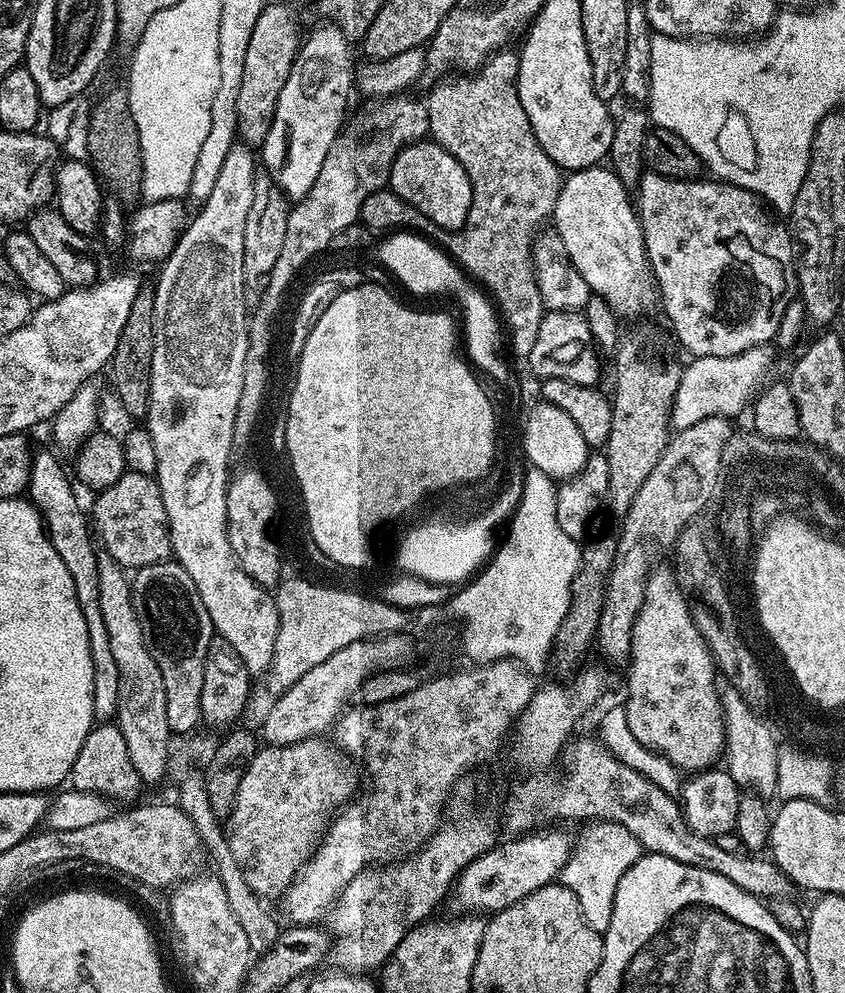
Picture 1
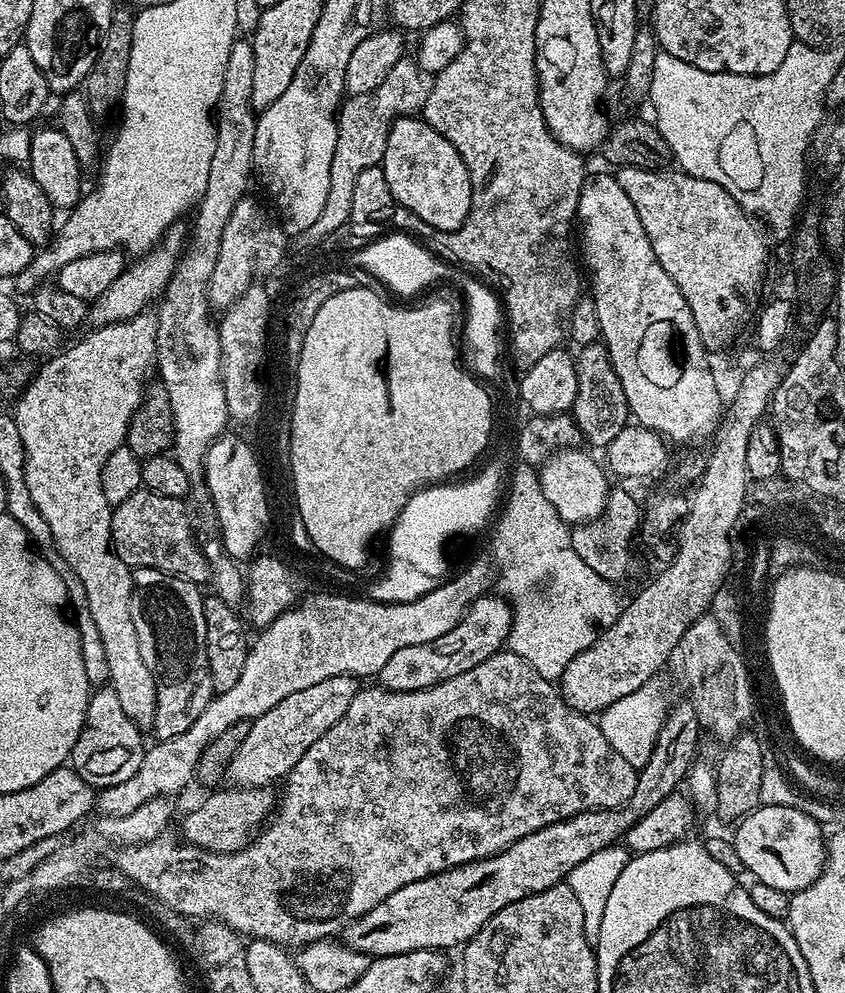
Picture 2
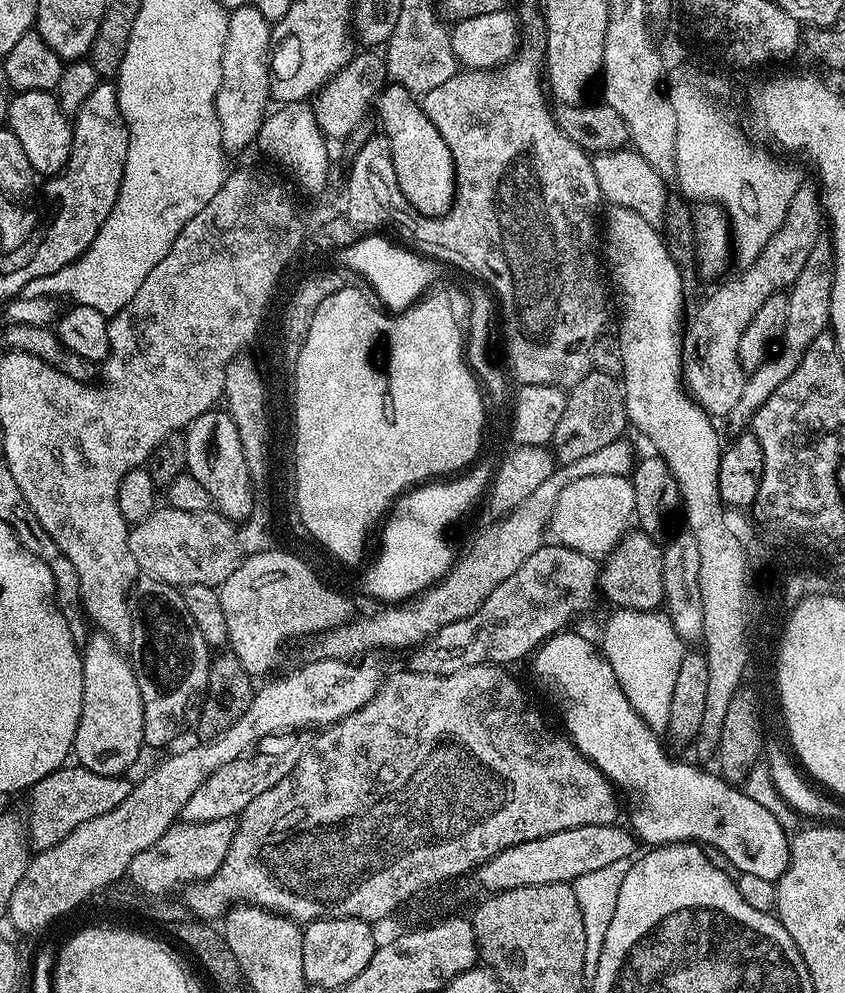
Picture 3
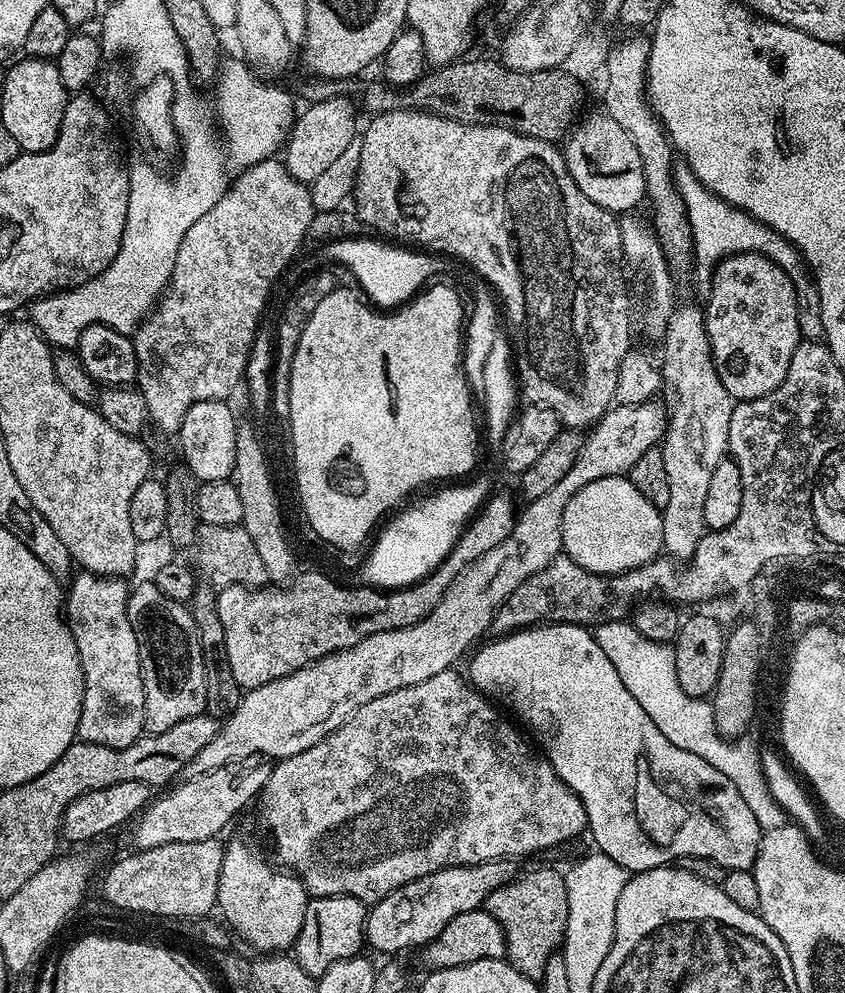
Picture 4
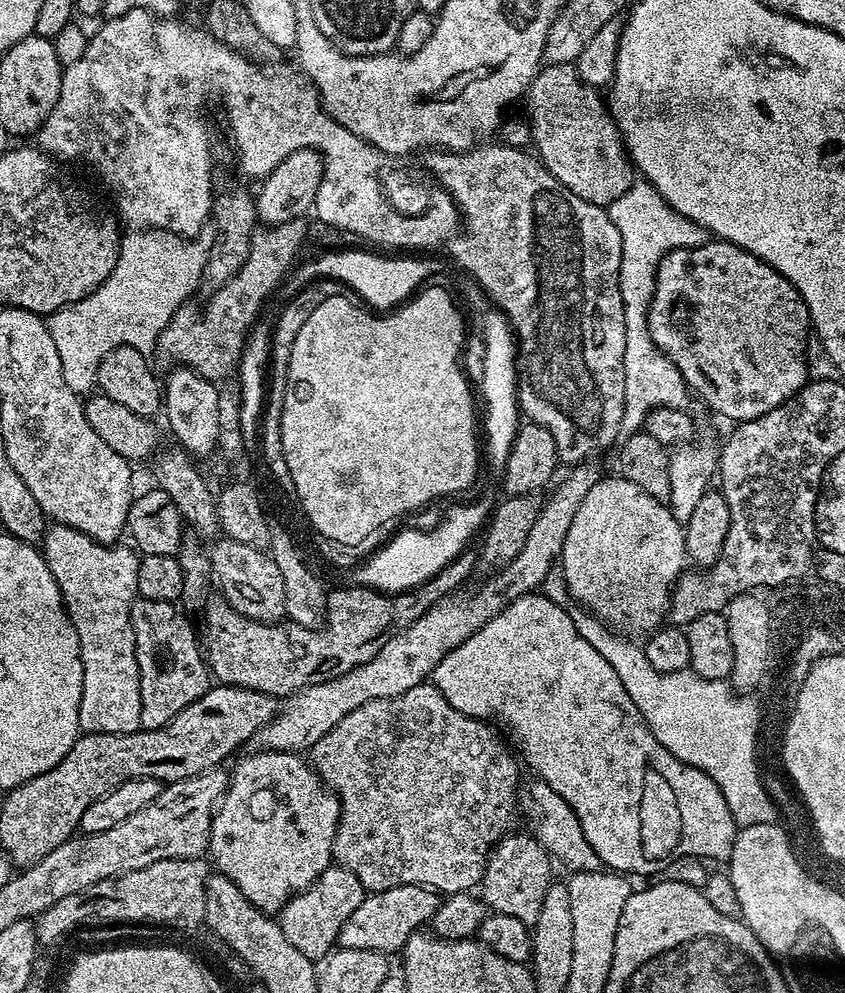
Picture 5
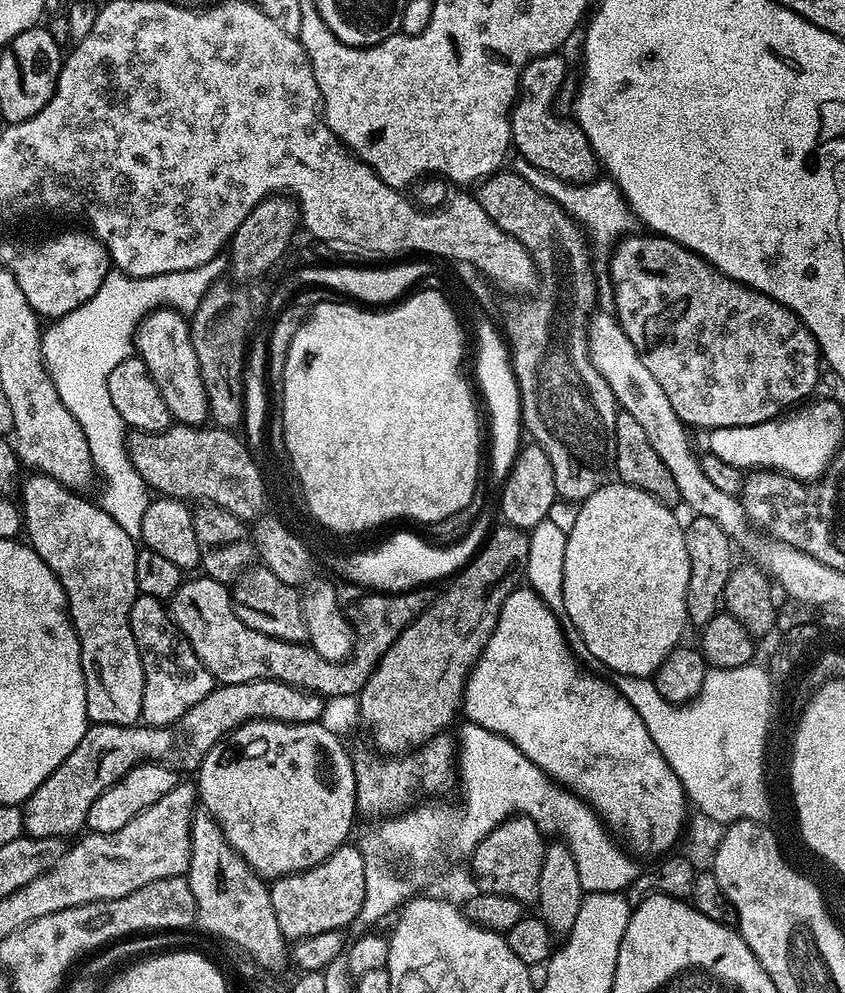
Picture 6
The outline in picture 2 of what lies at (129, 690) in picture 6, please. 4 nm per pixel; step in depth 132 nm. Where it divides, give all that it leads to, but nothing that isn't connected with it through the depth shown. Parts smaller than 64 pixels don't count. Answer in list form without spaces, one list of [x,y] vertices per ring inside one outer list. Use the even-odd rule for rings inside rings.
[[[105,686],[95,689],[88,697],[86,718],[78,734],[78,742],[74,742],[72,747],[70,767],[94,790],[118,786],[118,782],[126,782],[126,778],[142,766],[146,743],[140,736],[143,736],[142,729],[126,718],[126,710],[122,710],[113,688]]]

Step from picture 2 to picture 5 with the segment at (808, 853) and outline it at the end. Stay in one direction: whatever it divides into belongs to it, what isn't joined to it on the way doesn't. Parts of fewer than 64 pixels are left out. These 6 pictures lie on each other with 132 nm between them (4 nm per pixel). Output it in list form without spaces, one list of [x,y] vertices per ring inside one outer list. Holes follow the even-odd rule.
[[[529,594],[512,600],[498,615],[490,618],[490,622],[486,622],[486,626],[482,626],[482,630],[478,630],[473,636],[466,638],[466,642],[462,642],[454,650],[447,652],[442,658],[442,662],[438,662],[438,666],[432,671],[431,683],[436,685],[442,698],[446,698],[446,702],[450,702],[454,706],[454,710],[462,710],[462,714],[485,722],[495,722],[505,733],[508,731],[512,735],[511,743],[522,760],[522,755],[524,755],[523,763],[525,765],[528,763],[540,775],[537,777],[543,783],[548,784],[550,790],[554,790],[554,794],[563,798],[570,806],[570,810],[574,810],[574,814],[582,826],[582,834],[586,834],[586,842],[590,842],[590,846],[594,846],[594,854],[598,854],[600,863],[605,869],[621,874],[633,874],[632,872],[660,874],[663,873],[664,865],[683,856],[697,856],[705,862],[727,861],[736,841],[738,826],[730,814],[730,806],[726,804],[726,798],[722,794],[718,782],[714,782],[714,778],[710,778],[710,774],[674,758],[674,754],[670,754],[670,750],[666,750],[666,746],[662,746],[662,742],[658,742],[658,738],[654,738],[654,734],[650,730],[650,726],[646,726],[638,706],[634,706],[634,698],[630,698],[630,694],[626,694],[626,686],[622,686],[622,681],[619,680],[614,666],[610,666],[610,662],[606,662],[606,658],[602,658],[602,654],[598,654],[598,650],[594,650],[594,646],[590,646],[590,642],[586,642],[586,638],[582,638],[582,634],[578,634],[568,613],[568,608],[565,605],[555,604],[548,596],[540,595]]]

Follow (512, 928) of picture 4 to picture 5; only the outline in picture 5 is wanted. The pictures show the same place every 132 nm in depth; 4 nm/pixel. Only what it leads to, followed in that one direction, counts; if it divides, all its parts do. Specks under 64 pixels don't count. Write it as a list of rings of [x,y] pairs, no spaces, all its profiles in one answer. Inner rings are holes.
[[[524,832],[503,836],[492,855],[488,858],[488,865],[484,867],[482,881],[482,900],[492,912],[510,914],[521,920],[523,924],[533,925],[542,910],[542,902],[546,898],[546,890],[554,883],[552,876],[554,861],[547,850],[540,845],[535,835]]]

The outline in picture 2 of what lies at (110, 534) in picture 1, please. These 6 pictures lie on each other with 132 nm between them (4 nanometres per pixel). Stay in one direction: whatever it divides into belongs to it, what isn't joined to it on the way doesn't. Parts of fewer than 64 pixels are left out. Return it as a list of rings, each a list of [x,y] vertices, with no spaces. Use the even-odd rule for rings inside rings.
[[[145,487],[130,494],[126,502],[115,505],[112,510],[112,549],[118,558],[133,570],[153,568],[171,576],[181,576],[197,586],[207,585],[212,565],[204,557],[201,541],[196,541],[192,516],[186,505],[184,500],[163,496]]]

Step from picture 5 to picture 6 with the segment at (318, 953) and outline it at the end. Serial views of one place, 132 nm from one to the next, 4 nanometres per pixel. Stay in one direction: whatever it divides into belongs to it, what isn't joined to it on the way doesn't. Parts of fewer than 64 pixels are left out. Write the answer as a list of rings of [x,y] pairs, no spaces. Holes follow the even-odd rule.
[[[352,842],[334,850],[334,854],[330,854],[330,858],[318,862],[318,866],[305,872],[279,876],[270,884],[270,902],[274,906],[274,918],[278,918],[278,926],[282,930],[282,934],[292,942],[314,934],[326,934],[347,929],[347,924],[351,925],[362,910],[362,902],[365,898],[366,866],[364,865],[364,855],[361,854],[359,847]]]

